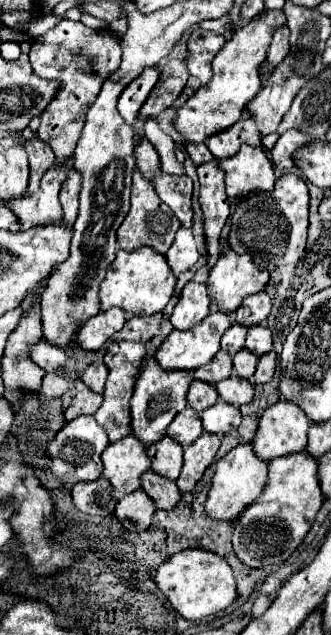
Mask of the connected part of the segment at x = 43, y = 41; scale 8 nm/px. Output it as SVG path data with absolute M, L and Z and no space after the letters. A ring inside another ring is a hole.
M64 18L34 39L30 63L36 75L56 79L60 83L56 97L40 115L42 123L38 137L54 149L58 163L66 163L72 159L72 151L84 127L84 111L88 111L88 107L96 101L104 79L120 65L120 37L114 31L95 31L79 21ZM104 35L108 35L108 39L104 39Z

